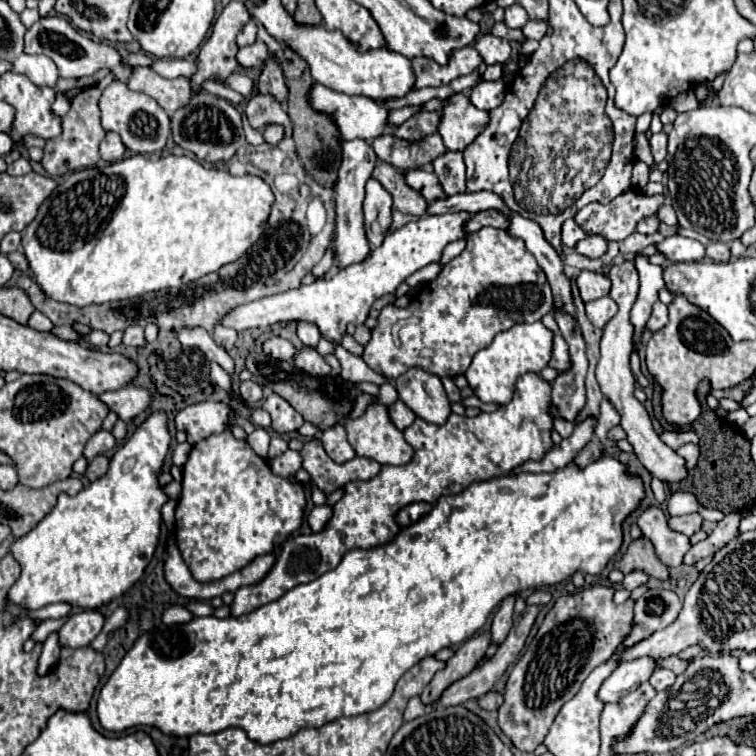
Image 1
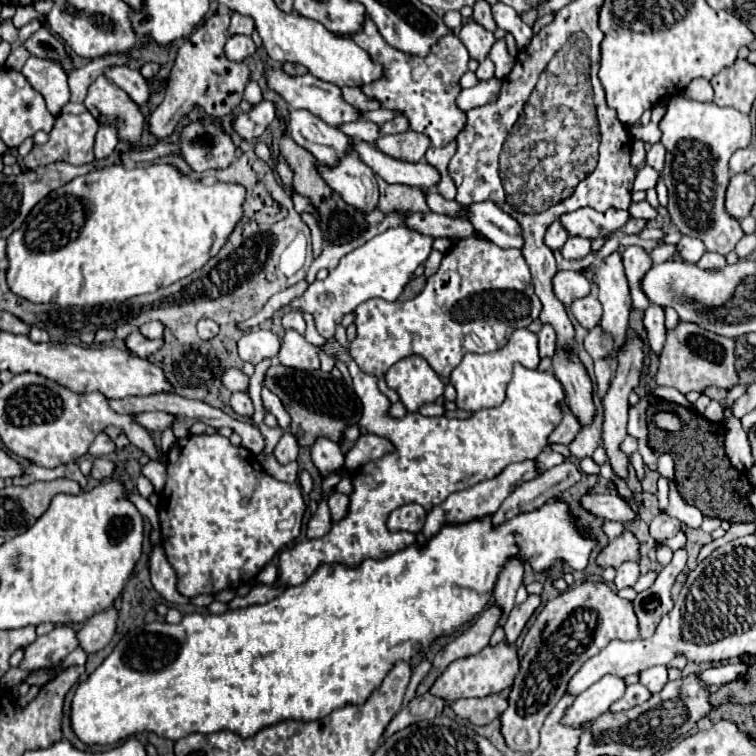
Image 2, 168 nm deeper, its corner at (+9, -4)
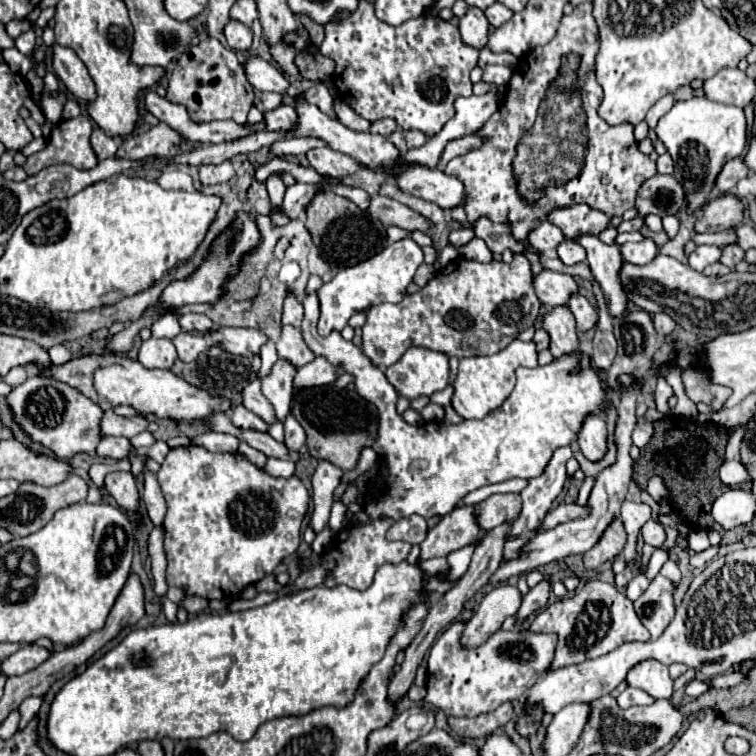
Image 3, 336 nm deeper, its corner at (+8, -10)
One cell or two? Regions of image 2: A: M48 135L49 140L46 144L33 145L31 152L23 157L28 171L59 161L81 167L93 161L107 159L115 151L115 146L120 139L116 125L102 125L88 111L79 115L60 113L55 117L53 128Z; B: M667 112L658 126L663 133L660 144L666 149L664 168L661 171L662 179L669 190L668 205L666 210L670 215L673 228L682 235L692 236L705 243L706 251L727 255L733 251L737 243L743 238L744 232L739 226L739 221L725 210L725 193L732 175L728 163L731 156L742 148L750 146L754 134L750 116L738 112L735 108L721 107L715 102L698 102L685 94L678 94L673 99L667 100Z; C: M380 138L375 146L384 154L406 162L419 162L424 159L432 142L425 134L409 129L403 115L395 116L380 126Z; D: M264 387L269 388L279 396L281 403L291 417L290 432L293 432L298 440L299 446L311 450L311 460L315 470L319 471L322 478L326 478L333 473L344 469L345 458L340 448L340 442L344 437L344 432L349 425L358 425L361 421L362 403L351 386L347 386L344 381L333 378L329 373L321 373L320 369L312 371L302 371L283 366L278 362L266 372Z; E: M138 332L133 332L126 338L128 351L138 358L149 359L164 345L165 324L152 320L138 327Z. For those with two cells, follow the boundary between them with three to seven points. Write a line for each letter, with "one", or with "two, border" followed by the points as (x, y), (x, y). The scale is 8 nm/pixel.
A: two, border (100, 123), (96, 129), (93, 142), (93, 156), (95, 160)
B: one
C: two, border (408, 129), (399, 133), (381, 134)
D: two, border (339, 443), (320, 436), (310, 448)
E: two, border (139, 331), (149, 339), (163, 337)

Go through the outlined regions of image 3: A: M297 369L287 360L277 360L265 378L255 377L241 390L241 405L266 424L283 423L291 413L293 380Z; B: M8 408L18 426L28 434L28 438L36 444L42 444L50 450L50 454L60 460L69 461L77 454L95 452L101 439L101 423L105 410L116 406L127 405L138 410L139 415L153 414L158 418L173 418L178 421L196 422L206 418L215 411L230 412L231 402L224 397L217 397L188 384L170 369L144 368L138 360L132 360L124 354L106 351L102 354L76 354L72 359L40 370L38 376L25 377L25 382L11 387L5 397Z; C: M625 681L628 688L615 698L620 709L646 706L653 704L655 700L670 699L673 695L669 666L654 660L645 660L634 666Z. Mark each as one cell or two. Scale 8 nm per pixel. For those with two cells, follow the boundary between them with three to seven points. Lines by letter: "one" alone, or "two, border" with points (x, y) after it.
A: two, border (261, 378), (260, 391), (269, 402), (276, 421)
B: two, border (39, 375), (67, 383), (89, 397), (104, 410)
C: two, border (628, 685), (643, 689), (655, 699)

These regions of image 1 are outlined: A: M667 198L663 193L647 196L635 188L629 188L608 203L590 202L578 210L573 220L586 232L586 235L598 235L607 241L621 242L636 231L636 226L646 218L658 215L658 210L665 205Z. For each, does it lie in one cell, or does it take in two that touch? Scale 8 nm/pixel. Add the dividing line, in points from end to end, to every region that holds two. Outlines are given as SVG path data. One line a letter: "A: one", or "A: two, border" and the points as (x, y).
A: one

